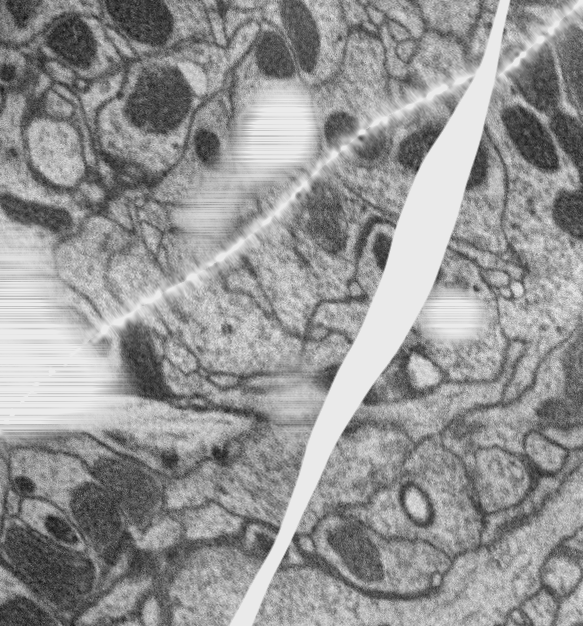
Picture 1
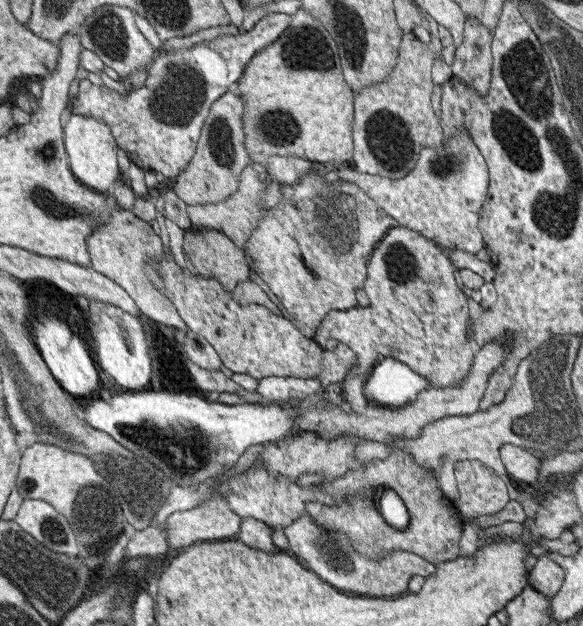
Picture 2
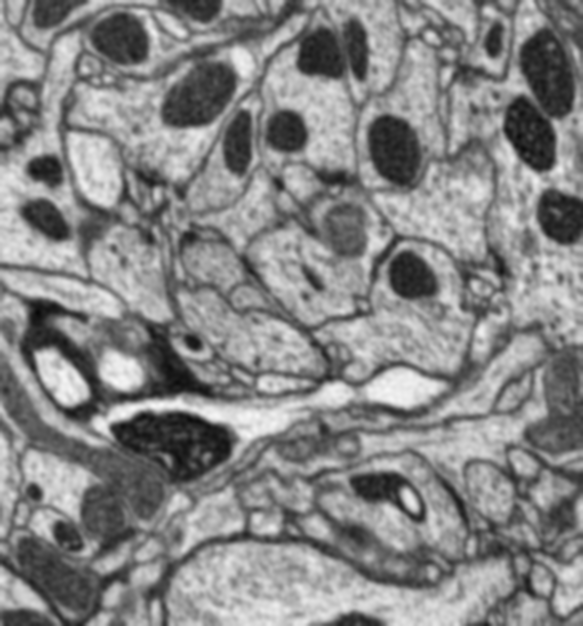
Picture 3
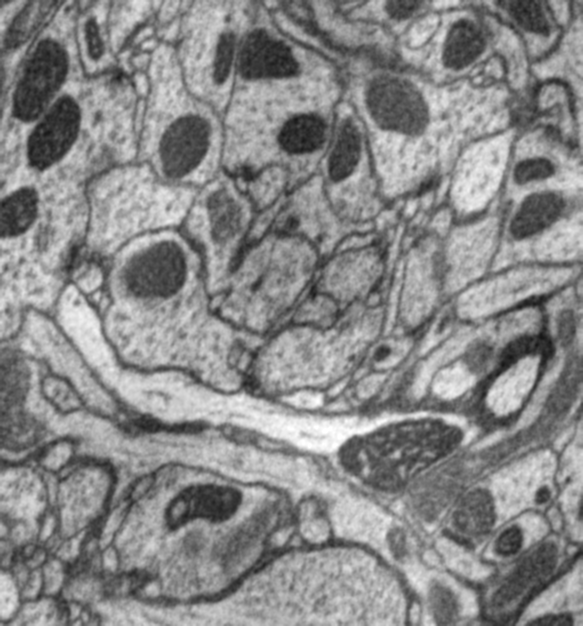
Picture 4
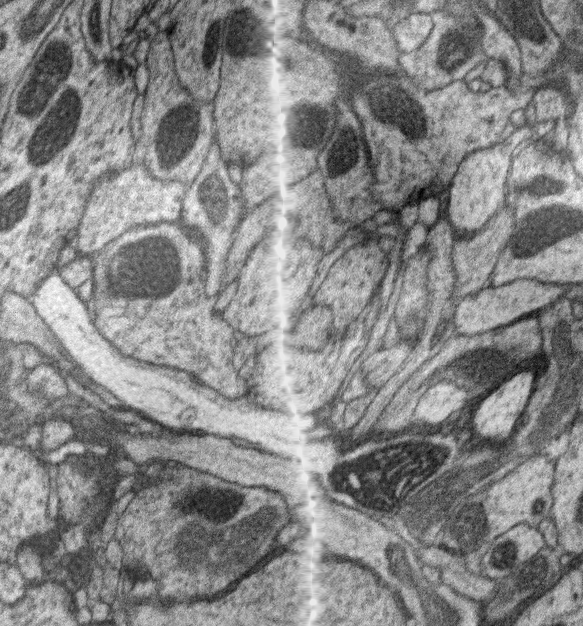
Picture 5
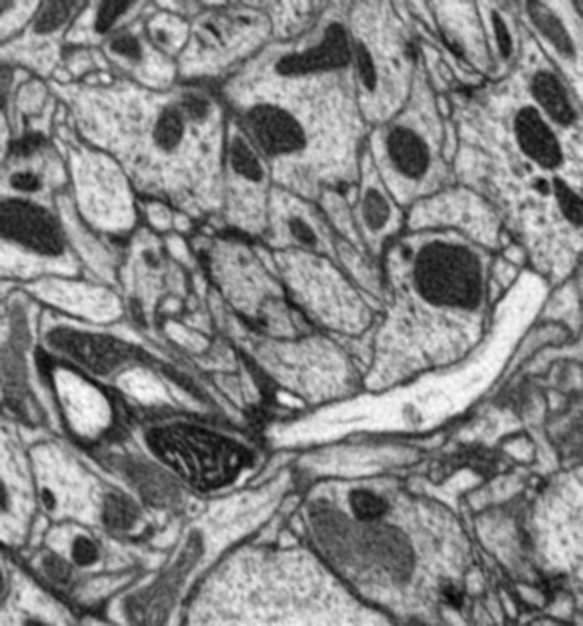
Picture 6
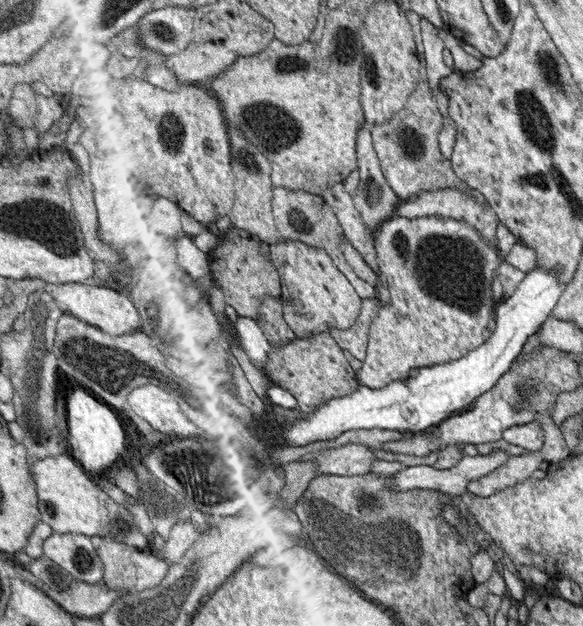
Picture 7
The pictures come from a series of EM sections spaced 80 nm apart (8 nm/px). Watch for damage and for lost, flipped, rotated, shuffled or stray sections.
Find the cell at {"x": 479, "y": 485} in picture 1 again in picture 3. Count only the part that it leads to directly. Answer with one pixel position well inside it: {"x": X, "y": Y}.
{"x": 492, "y": 494}

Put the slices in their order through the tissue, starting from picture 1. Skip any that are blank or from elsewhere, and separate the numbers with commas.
1, 2, 3, 4, 5, 6, 7

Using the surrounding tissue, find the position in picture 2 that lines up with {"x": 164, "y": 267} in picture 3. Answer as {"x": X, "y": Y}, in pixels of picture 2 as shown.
{"x": 170, "y": 262}

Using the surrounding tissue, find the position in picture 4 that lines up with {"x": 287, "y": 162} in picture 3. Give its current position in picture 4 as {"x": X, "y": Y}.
{"x": 295, "y": 160}

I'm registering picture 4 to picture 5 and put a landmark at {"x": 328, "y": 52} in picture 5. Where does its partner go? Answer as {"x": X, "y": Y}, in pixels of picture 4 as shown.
{"x": 335, "y": 59}

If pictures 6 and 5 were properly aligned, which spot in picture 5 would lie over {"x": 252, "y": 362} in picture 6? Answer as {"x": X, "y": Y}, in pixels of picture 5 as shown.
{"x": 330, "y": 388}

